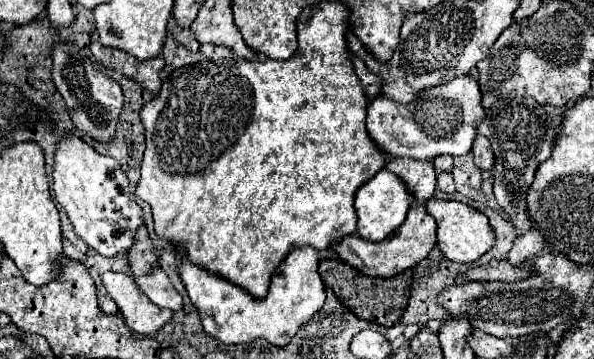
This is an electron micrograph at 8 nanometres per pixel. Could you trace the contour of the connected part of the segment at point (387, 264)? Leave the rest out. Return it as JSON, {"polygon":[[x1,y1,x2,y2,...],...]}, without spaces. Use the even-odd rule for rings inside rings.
{"polygon":[[411,206,405,222,383,242,367,242,367,240,359,238,357,234,351,234,351,236,343,238,341,244,335,244,333,248,341,256,341,260,351,264,365,276,389,278,389,276,395,276,399,272,405,272,405,270,417,266,421,260,425,260,429,256,429,252,435,248,435,242,437,242,435,230,437,230,435,220,429,216,425,206]]}

